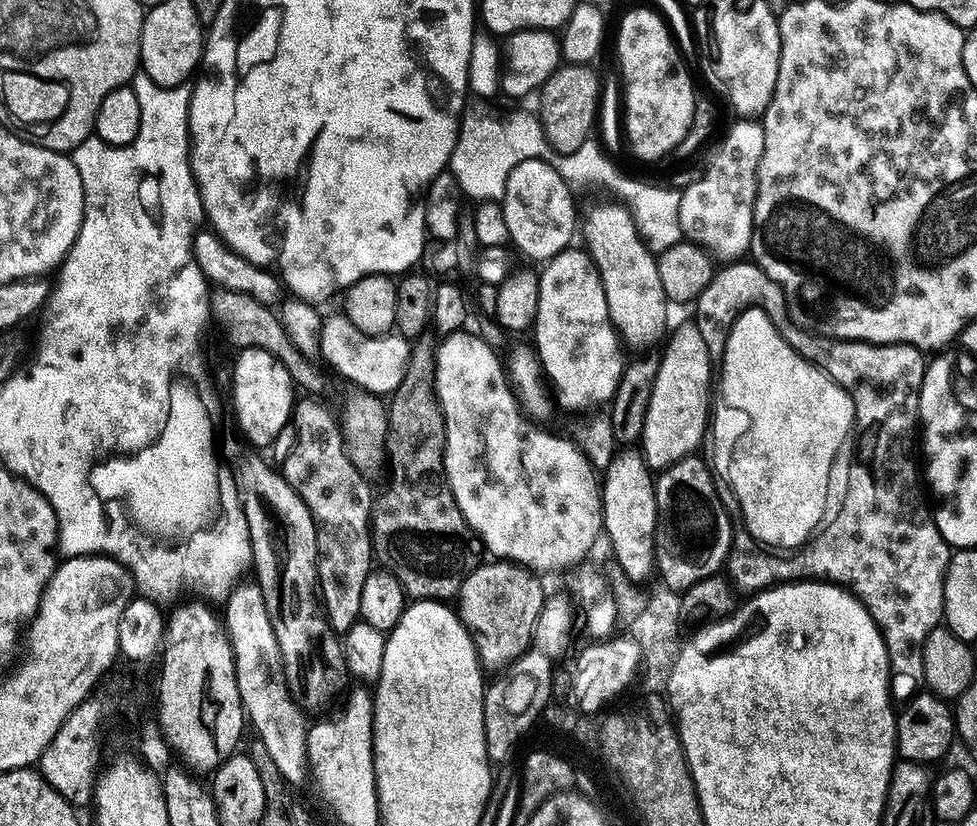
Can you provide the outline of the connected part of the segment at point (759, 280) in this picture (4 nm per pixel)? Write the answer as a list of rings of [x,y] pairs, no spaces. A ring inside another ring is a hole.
[[[728,262],[712,275],[710,286],[694,301],[696,316],[694,322],[702,339],[706,342],[706,351],[713,362],[724,358],[724,347],[732,324],[740,313],[748,308],[762,308],[774,322],[778,334],[790,342],[790,346],[802,358],[811,364],[823,368],[833,380],[837,380],[846,391],[852,393],[856,410],[864,406],[894,406],[908,402],[910,406],[919,403],[923,376],[926,367],[925,353],[913,344],[870,344],[862,340],[838,340],[821,338],[811,331],[800,328],[784,307],[784,292],[755,262]]]

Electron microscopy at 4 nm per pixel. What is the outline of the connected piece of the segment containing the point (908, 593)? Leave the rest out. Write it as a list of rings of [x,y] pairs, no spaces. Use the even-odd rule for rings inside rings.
[[[843,503],[835,509],[835,512],[821,527],[815,539],[805,544],[803,548],[789,552],[767,548],[764,544],[758,543],[748,532],[737,531],[733,535],[732,549],[728,552],[726,561],[726,572],[731,583],[735,587],[737,584],[738,587],[745,588],[745,593],[748,594],[771,588],[773,584],[805,578],[827,580],[847,588],[868,607],[868,612],[879,626],[888,647],[888,663],[891,671],[895,675],[897,672],[898,675],[905,676],[908,680],[923,681],[926,638],[933,630],[941,627],[944,620],[944,576],[948,573],[948,559],[952,557],[953,549],[949,548],[942,538],[936,525],[935,515],[930,517],[930,522],[914,522],[910,526],[898,526],[894,520],[890,520],[888,514],[854,516],[852,510],[848,510]]]

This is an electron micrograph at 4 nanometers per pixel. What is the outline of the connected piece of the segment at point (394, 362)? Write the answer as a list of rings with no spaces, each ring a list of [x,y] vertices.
[[[343,314],[323,317],[320,328],[318,352],[324,355],[324,360],[340,376],[345,376],[357,389],[365,393],[391,394],[402,382],[408,369],[408,362],[412,359],[413,345],[399,334],[385,334],[382,336],[365,336],[350,322],[350,318]]]

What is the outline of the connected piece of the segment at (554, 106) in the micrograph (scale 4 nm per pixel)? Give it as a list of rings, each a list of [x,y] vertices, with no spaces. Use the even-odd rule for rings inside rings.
[[[565,63],[560,66],[539,89],[540,127],[549,149],[560,156],[569,156],[593,135],[596,111],[600,108],[600,76],[595,67],[587,64]]]

